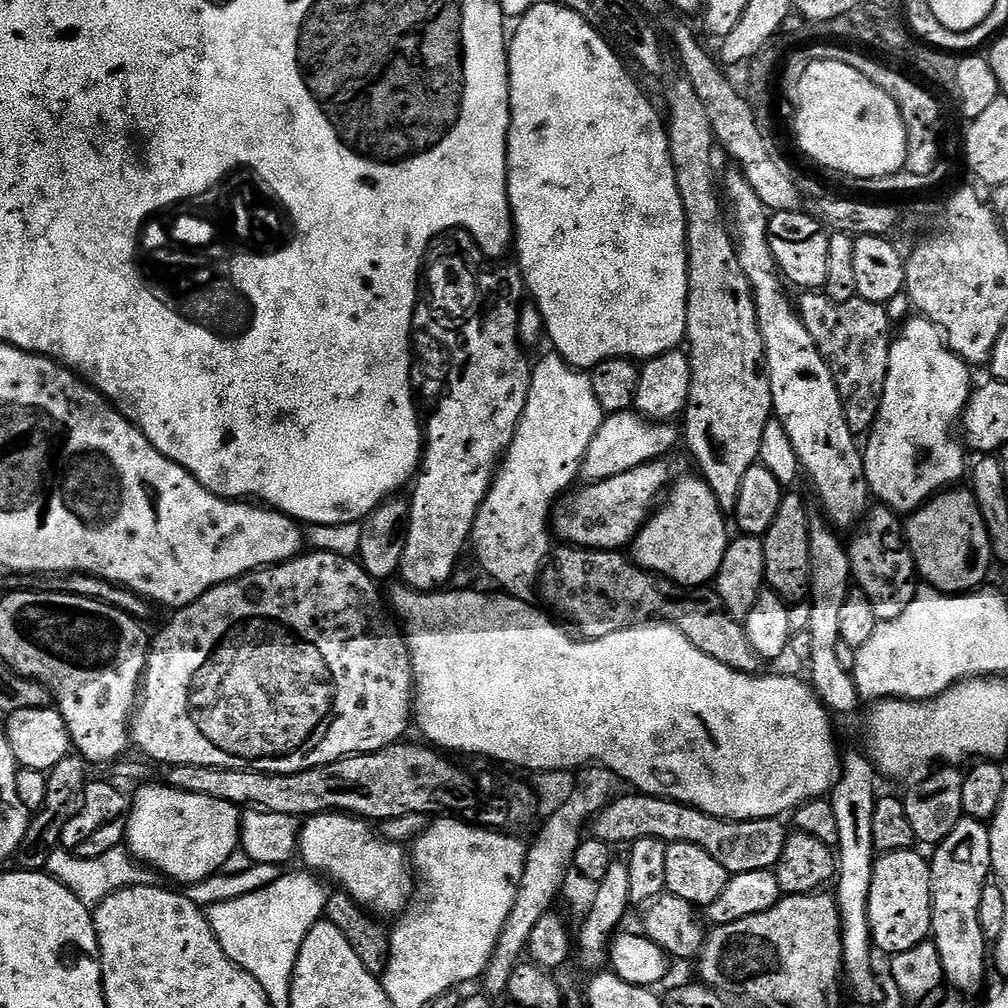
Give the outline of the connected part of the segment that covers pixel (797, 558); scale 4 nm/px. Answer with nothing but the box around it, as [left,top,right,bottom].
[763,491,812,605]

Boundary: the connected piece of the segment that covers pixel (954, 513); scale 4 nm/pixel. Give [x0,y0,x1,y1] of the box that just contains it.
[906,486,994,594]

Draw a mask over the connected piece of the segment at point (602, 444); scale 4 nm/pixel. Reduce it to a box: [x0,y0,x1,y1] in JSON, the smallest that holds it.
[580,410,681,484]

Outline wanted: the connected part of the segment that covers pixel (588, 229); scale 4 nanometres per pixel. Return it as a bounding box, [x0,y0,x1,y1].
[507,2,688,370]

